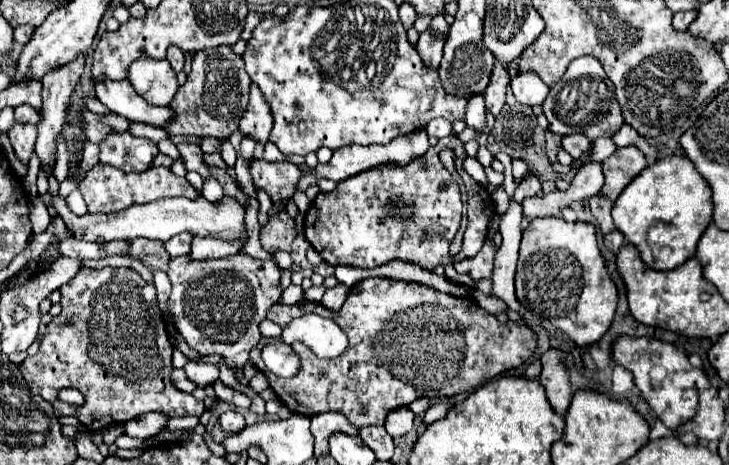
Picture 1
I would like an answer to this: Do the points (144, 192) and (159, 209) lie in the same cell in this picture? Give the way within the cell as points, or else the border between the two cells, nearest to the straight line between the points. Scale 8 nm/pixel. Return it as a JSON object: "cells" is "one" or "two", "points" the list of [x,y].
{"cells":"two","points":[[88,212],[109,214],[110,212],[127,210],[134,204],[147,204],[162,198],[186,197],[190,200],[195,200],[200,195]]}

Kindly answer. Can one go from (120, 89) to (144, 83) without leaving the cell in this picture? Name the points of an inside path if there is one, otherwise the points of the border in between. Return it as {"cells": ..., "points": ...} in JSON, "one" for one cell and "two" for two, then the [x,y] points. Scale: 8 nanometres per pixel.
{"cells":"two","points":[[127,79],[130,80],[135,91],[148,104],[152,106],[168,106]]}

